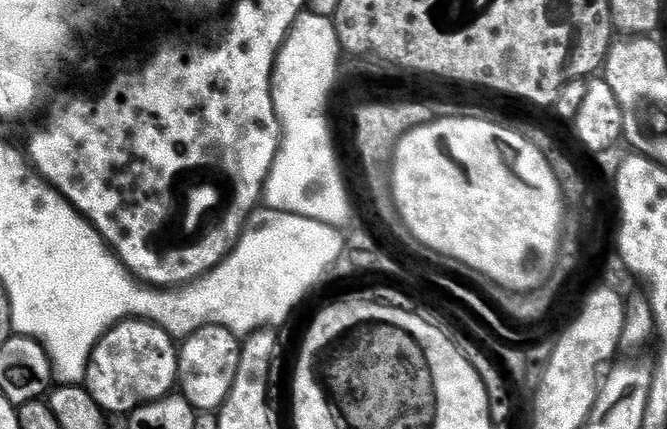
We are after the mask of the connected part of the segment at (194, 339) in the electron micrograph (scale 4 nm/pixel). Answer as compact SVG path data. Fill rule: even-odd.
M211 324L179 345L178 392L188 399L190 406L197 412L219 413L230 394L230 386L234 386L234 378L238 375L241 343L241 337L230 330Z

